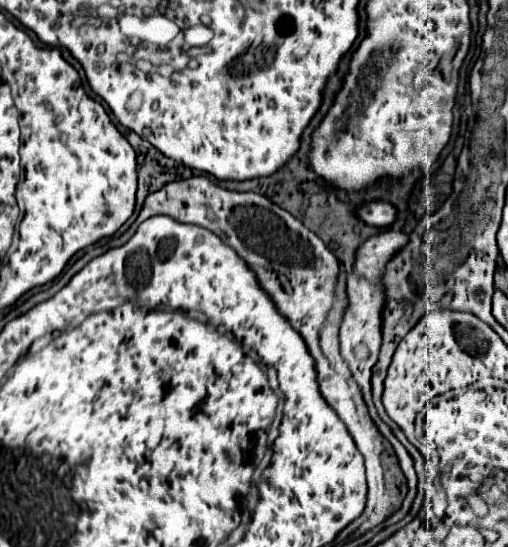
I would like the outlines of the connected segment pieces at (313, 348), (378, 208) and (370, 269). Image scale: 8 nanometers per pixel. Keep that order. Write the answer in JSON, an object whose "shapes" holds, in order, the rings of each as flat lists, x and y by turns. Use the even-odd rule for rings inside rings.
{"shapes":[[[205,176,171,182,159,192,149,194,135,224,127,230,123,242,135,232,141,222,155,214,167,214,183,224,197,224,211,230,225,244,229,244,253,268,253,272,257,272,261,286,273,296,279,312,287,316,293,328,305,338,307,348,317,362,321,384,319,388,327,404,345,424,351,424,349,432,355,432,355,428,363,428,363,420,359,420,359,412,355,412,355,404,351,404,351,396,347,396,347,384,343,384,343,378,329,366,319,348,319,328,323,326,329,310,335,304,335,290,341,272,339,260,329,250,329,246,315,232,305,228,301,220,297,220,265,196,255,192,231,192,213,184]],[[369,202,359,208,359,216,363,222,379,228,387,228,397,222,397,210,389,202]],[[387,230,387,232,381,232,373,238,369,238,359,250,357,250,357,258,355,258,355,264,353,264,353,274,349,274,347,278,347,294,349,294,349,308,345,312,345,318,343,318,343,324,341,324,341,354,345,358,345,362,349,364,349,370,353,372,357,384,361,386,361,392,363,392,363,398,369,406,369,412,371,412,371,418,375,418,373,422,377,424,379,432,393,444,395,448,395,454,399,458,399,464,401,464,401,470,403,474,409,478,409,486,411,486,411,496,415,498,417,494,417,476,415,476,415,466,413,466,413,460,411,456,407,454,407,450,401,446,401,442,393,436,393,432,389,430,389,426,379,420,377,416,377,410,373,406,373,400,371,400,371,370,379,358,379,348,381,348,381,338,383,338,383,306,385,306,385,286,381,284,381,278,383,272,385,272,385,266,387,262,401,250,405,248,409,242,409,236,403,234,401,230]]]}

